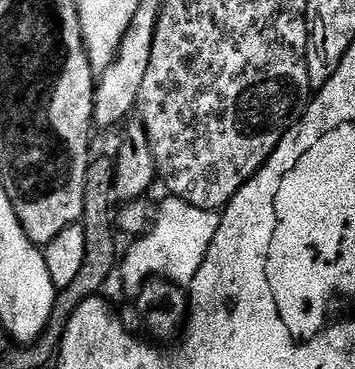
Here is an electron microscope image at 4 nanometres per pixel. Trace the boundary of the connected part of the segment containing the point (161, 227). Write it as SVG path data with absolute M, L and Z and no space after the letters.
M168 196L165 199L159 203L152 229L143 237L137 237L125 254L123 251L118 274L124 277L124 286L132 296L138 295L151 278L168 279L181 288L187 287L194 280L198 268L202 268L210 244L222 229L222 218L217 211L203 210L180 198Z

